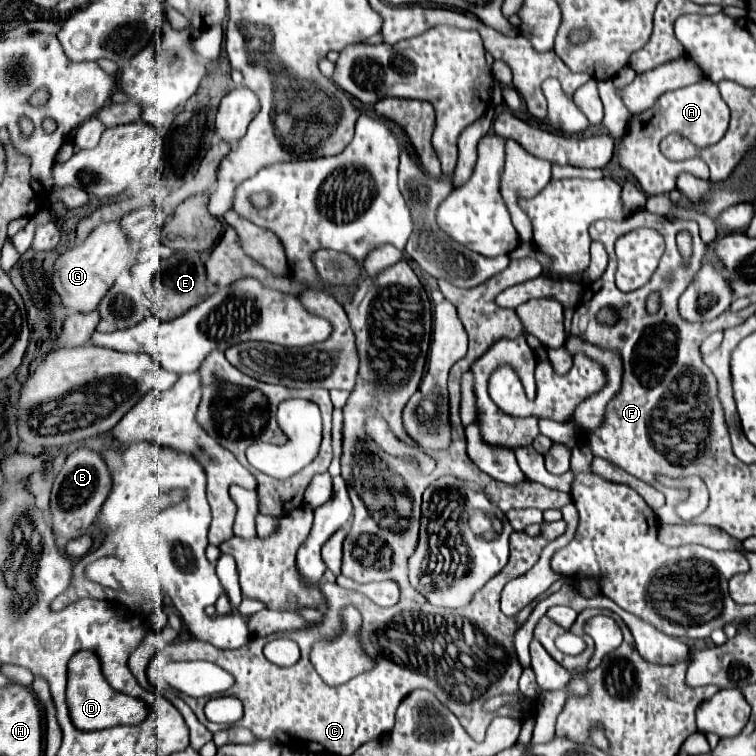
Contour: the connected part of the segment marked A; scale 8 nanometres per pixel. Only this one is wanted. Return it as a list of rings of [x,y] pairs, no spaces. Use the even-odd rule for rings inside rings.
[[[711,81],[693,83],[675,91],[663,93],[657,103],[631,119],[629,133],[619,143],[619,159],[621,165],[639,181],[645,193],[661,195],[675,189],[675,179],[679,173],[691,173],[699,179],[709,179],[709,169],[701,157],[693,157],[687,161],[669,161],[665,155],[659,155],[659,143],[671,135],[679,133],[685,135],[693,145],[699,149],[713,145],[720,141],[729,126],[729,107],[721,99],[719,89]]]

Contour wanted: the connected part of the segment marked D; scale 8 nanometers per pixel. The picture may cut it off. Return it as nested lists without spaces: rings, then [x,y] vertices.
[[[79,651],[69,661],[69,683],[67,683],[67,705],[75,727],[85,731],[99,731],[117,725],[139,725],[147,719],[149,707],[135,697],[113,691],[101,675],[99,659],[91,651]]]

